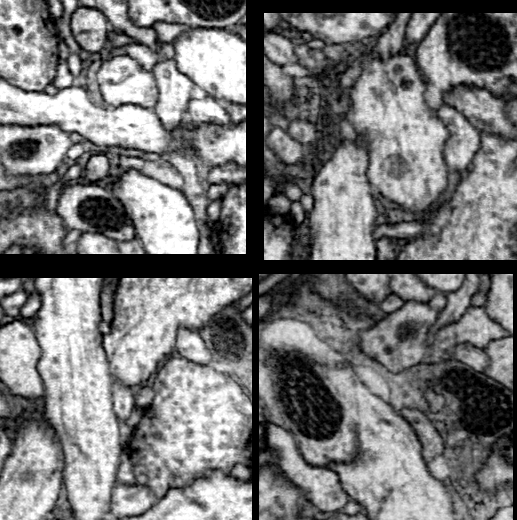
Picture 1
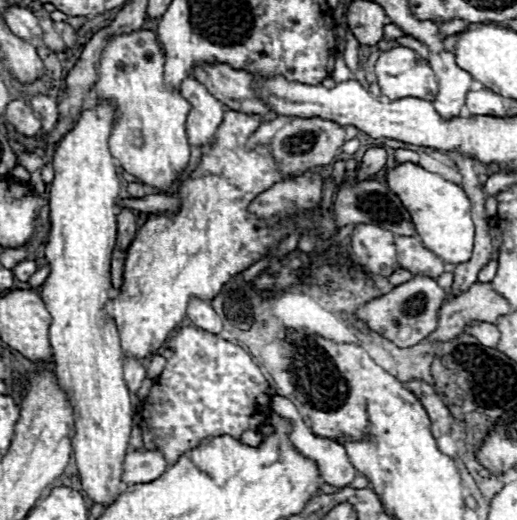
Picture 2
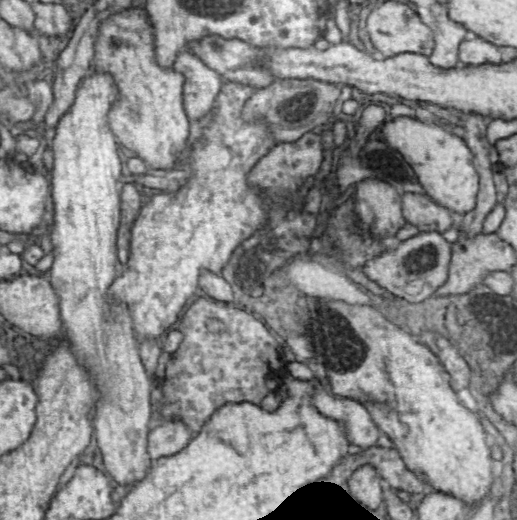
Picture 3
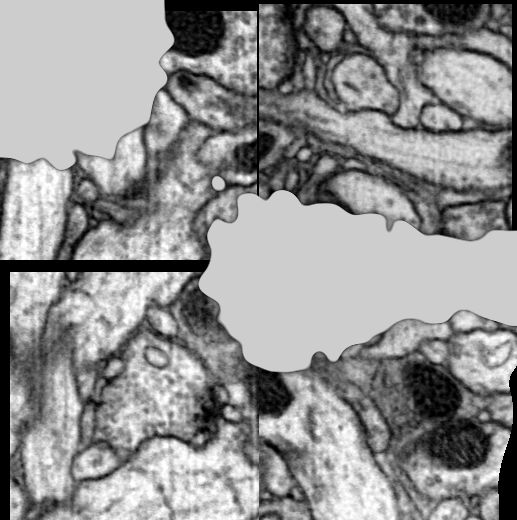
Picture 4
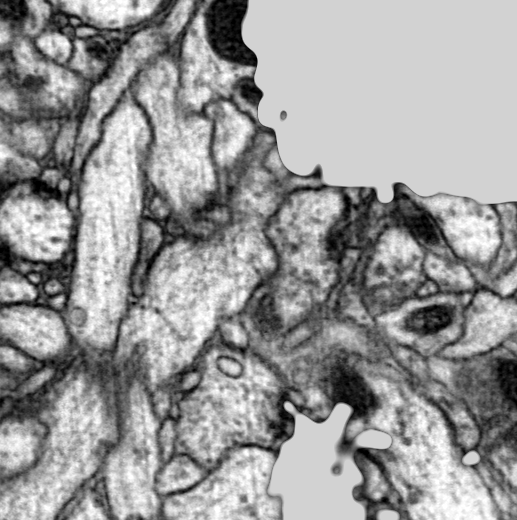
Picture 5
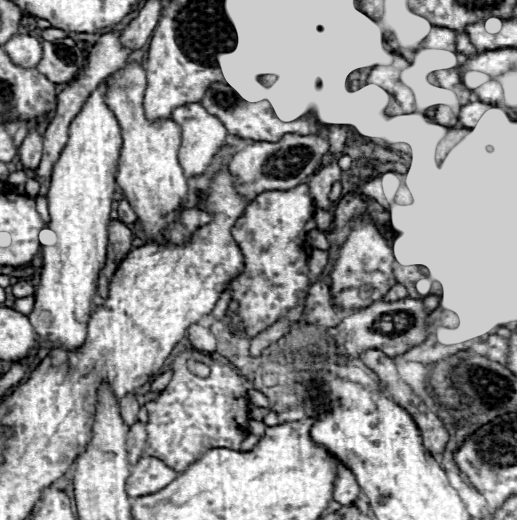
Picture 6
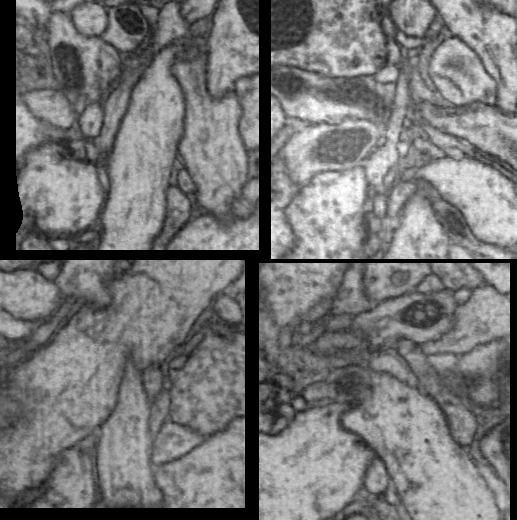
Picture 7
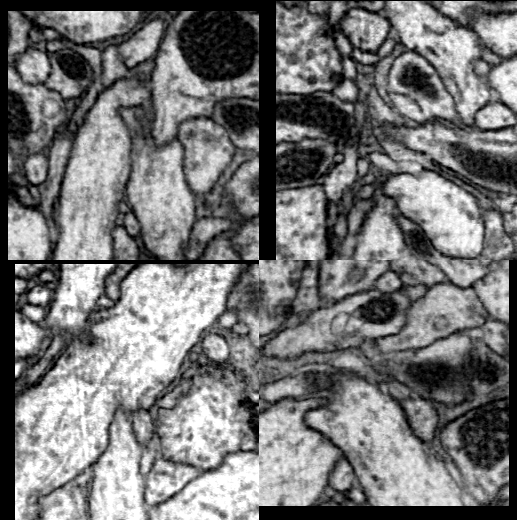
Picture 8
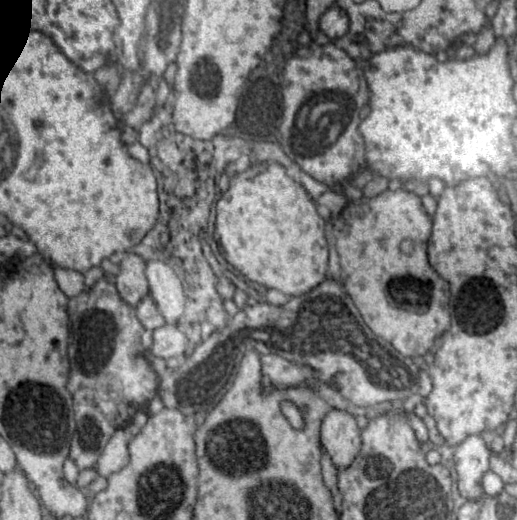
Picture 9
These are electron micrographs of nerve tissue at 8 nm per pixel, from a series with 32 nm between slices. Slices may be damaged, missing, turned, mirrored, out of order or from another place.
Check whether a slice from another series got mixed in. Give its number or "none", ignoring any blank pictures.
9

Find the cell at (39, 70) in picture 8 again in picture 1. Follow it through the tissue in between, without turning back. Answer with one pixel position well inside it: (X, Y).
(279, 49)

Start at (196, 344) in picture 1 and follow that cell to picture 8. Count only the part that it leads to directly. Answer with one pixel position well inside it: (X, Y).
(217, 348)

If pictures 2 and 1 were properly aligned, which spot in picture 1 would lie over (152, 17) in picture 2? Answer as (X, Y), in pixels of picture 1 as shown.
(410, 45)

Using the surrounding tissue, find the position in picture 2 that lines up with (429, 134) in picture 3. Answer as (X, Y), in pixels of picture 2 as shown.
(429, 180)

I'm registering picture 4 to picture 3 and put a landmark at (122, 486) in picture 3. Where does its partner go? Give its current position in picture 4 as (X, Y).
(40, 503)

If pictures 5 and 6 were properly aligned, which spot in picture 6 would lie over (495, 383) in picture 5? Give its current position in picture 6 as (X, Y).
(463, 385)

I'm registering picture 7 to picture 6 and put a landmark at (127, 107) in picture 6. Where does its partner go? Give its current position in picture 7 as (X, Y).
(190, 75)

